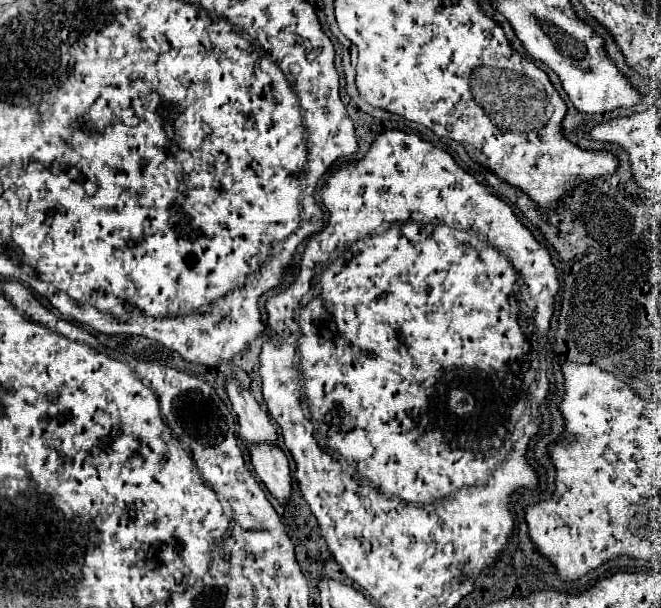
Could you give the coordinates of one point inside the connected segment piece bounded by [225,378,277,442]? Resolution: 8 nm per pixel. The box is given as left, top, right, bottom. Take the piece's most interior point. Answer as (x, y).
(254, 424)

